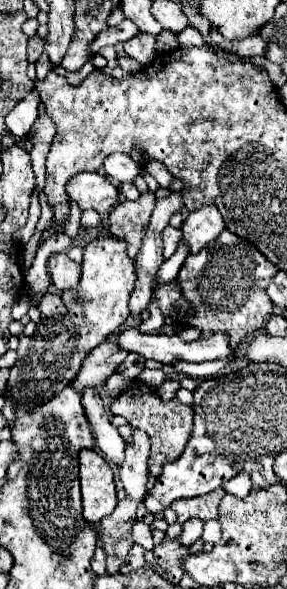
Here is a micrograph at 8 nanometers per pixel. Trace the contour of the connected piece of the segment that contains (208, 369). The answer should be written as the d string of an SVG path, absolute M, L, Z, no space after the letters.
M232 357L230 359L222 359L222 361L210 361L210 363L178 363L178 365L172 365L172 369L178 375L200 379L200 377L212 377L212 375L216 375L230 361L232 361Z

